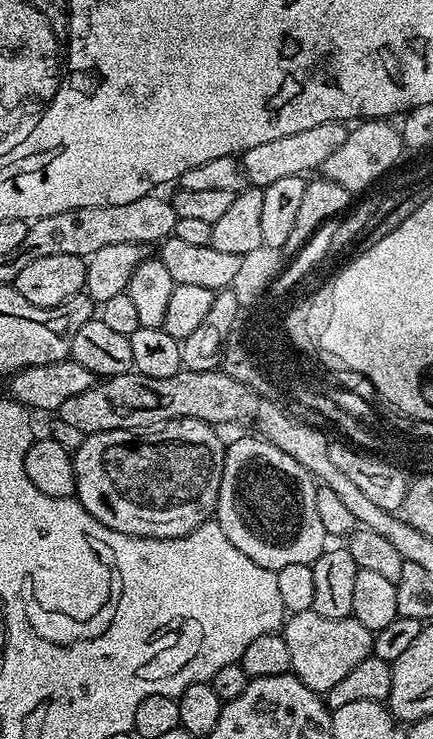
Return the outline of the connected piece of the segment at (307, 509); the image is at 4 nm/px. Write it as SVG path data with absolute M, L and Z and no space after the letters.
M256 434L240 436L224 449L222 486L218 486L214 519L222 526L222 534L226 534L226 538L230 538L230 542L234 542L234 546L250 558L250 562L258 562L258 566L269 568L271 572L282 570L282 566L312 564L326 551L326 541L329 539L318 519L317 487L312 473L294 462L286 450L278 450L278 446Z

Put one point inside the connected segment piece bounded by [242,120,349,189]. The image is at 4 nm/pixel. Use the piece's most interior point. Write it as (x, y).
(297, 154)

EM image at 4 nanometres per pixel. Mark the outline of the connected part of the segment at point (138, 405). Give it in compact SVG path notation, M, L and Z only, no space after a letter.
M181 370L174 378L146 378L141 372L131 371L121 376L110 376L93 383L90 390L82 390L82 394L74 394L74 398L66 398L58 410L58 419L69 426L75 426L86 434L105 432L106 430L130 430L131 428L149 428L161 424L164 420L172 420L176 416L193 416L205 420L213 426L234 424L239 419L248 421L258 410L253 391L230 377L223 370L215 372L190 372Z

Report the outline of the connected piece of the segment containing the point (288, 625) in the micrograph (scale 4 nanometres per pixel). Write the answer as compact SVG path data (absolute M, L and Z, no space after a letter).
M314 611L294 612L285 619L282 625L282 635L286 646L290 649L290 662L292 663L292 675L310 690L327 694L334 690L334 685L358 662L372 655L372 638L374 633L366 630L362 622L353 620L351 616L346 618L322 618L322 614Z

